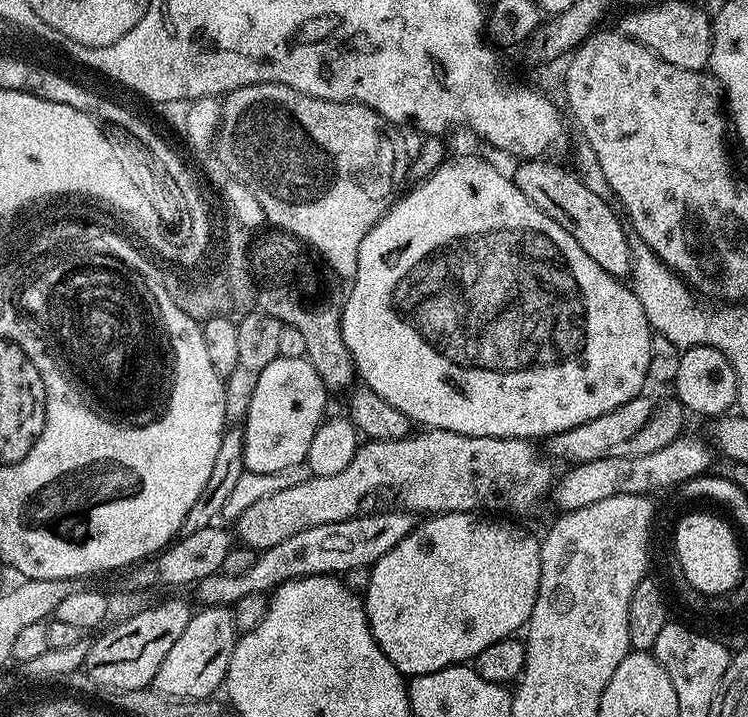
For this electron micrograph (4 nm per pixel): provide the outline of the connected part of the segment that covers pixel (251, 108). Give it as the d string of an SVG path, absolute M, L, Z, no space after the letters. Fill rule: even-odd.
M251 84L229 92L223 97L220 106L220 123L217 127L214 141L214 153L216 152L214 156L219 163L219 167L228 176L233 176L238 182L250 186L250 191L254 194L254 198L258 198L258 203L262 206L265 221L273 229L290 233L297 240L307 245L309 249L317 248L320 251L321 258L344 279L344 282L348 282L351 281L358 270L358 250L360 249L362 238L366 238L369 230L392 207L394 197L397 195L396 187L403 182L404 176L406 180L409 175L410 151L408 152L407 146L404 145L400 132L401 129L397 125L389 124L387 120L383 120L373 108L365 104L356 104L353 100L314 98L310 94L302 94L285 84Z

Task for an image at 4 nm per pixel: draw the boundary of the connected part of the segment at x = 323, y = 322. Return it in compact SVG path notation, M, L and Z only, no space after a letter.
M281 289L278 292L260 292L258 296L259 311L278 318L280 323L298 330L302 333L302 339L306 342L304 356L318 370L318 378L322 378L325 388L329 393L336 394L343 388L351 389L357 379L356 367L352 361L350 350L346 350L346 342L342 338L342 326L340 325L340 310L342 307L341 293L328 292L321 304L313 308L307 308L291 291Z

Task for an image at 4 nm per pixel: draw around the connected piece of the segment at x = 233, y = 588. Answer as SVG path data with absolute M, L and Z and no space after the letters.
M407 510L395 511L369 511L367 514L342 522L310 526L310 530L293 534L290 538L286 538L286 542L278 542L278 546L263 549L257 555L254 566L246 570L246 574L237 576L217 574L210 578L202 578L194 588L197 600L195 603L206 608L226 608L236 604L238 598L246 598L246 594L259 592L268 594L280 584L303 576L331 576L346 574L355 568L368 568L375 564L378 558L382 558L382 554L386 554L394 545L402 542L402 538L412 533L413 513Z

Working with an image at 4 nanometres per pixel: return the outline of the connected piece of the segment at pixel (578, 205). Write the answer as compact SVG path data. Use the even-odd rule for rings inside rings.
M546 158L521 159L516 172L511 173L512 181L526 198L530 198L530 202L534 202L534 206L538 206L538 210L542 210L542 214L546 214L546 218L554 218L554 222L558 222L558 226L562 226L562 230L566 230L566 234L570 234L570 238L574 238L578 246L582 246L582 250L586 250L586 254L606 270L606 274L627 277L632 270L632 244L625 223L612 210L613 205L608 205L605 197L594 194L575 171L567 172L549 162Z

